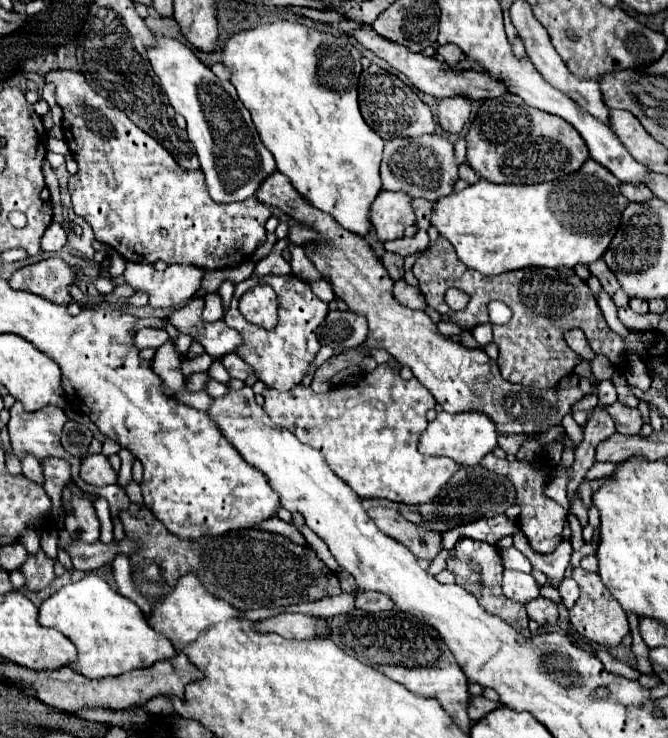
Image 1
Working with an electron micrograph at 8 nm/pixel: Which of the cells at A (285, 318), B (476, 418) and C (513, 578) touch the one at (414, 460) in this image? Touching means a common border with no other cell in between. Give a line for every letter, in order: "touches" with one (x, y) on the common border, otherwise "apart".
A: touches (281, 390)
B: touches (432, 455)
C: apart

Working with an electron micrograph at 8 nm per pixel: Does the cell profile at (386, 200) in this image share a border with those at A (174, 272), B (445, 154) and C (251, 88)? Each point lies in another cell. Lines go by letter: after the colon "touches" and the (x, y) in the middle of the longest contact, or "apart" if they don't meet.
A: apart
B: touches (398, 191)
C: touches (371, 208)

